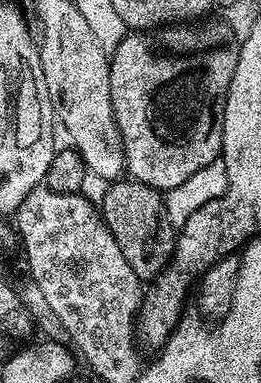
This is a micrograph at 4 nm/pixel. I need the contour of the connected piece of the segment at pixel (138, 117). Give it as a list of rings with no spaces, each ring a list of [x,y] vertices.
[[[202,19],[197,23],[170,23],[165,27],[145,31],[127,32],[124,40],[109,54],[110,59],[110,90],[112,91],[112,111],[116,115],[116,127],[120,127],[122,146],[126,156],[126,173],[131,178],[159,191],[167,191],[179,187],[184,180],[191,178],[196,171],[208,167],[213,161],[219,160],[222,152],[222,116],[226,106],[228,87],[232,83],[232,75],[236,75],[238,62],[239,38],[222,21]]]

